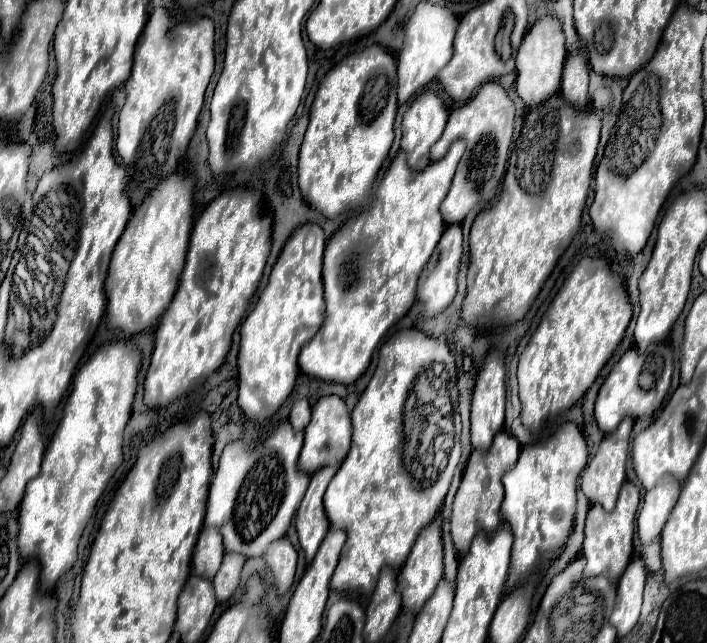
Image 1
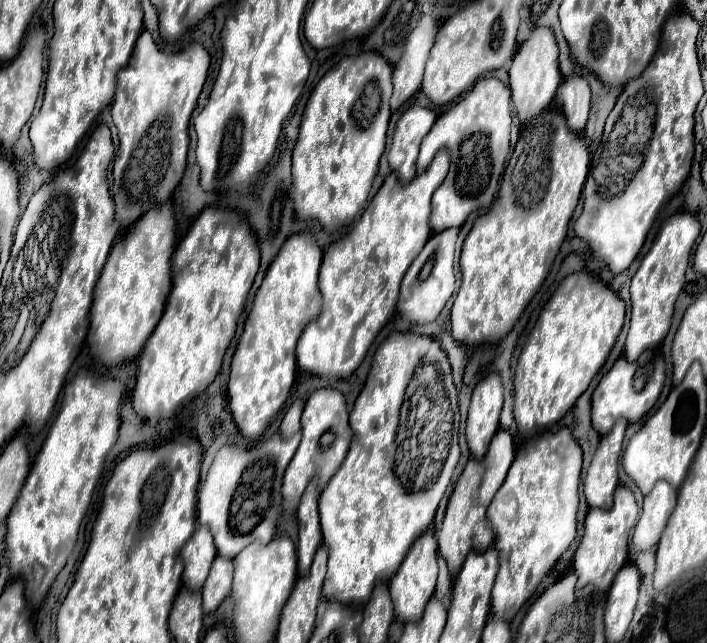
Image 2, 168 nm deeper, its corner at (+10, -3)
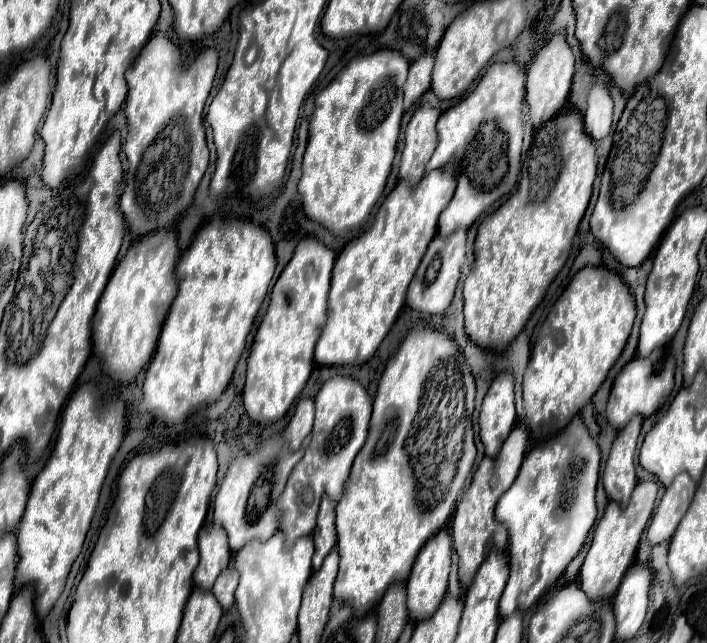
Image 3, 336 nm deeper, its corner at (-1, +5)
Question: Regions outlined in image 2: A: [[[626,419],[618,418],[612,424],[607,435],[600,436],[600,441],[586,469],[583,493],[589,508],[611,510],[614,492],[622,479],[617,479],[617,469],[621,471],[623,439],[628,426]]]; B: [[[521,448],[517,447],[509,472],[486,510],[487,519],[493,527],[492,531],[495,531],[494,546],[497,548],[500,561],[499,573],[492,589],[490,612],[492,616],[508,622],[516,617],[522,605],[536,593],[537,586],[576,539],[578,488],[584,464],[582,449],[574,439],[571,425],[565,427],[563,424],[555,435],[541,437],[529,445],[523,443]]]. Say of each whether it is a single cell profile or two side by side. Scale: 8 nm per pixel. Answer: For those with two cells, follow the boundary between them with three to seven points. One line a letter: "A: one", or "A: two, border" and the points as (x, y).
A: one
B: one

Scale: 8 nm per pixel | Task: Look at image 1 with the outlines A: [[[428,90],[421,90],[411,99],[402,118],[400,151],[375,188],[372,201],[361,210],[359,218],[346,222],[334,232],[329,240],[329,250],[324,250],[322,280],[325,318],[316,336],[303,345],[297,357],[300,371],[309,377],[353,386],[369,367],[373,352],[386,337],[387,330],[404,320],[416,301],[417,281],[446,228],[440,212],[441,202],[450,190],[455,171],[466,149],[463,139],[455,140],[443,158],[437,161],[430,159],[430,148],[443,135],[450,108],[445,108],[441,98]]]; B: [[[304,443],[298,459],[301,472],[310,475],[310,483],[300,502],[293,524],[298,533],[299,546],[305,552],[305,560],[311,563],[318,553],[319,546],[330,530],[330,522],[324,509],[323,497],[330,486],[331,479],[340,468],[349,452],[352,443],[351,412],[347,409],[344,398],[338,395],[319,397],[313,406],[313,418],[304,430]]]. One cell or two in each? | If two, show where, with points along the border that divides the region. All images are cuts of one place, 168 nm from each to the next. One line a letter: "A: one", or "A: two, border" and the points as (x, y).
A: two, border (400, 151), (404, 154), (406, 163), (415, 170), (422, 170), (432, 161)
B: two, border (339, 465), (337, 463), (323, 465), (310, 475)

